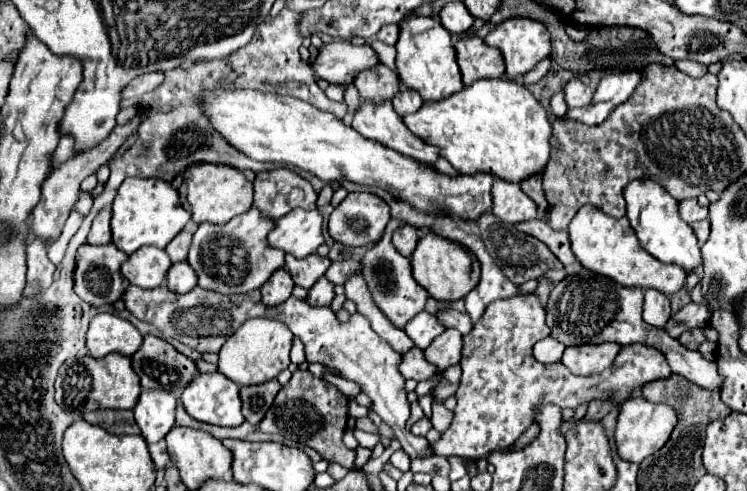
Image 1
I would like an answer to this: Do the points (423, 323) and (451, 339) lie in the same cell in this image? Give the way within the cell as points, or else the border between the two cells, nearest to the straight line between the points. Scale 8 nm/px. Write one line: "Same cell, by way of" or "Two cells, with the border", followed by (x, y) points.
Two cells, with the border (424, 350), (427, 349), (427, 347), (431, 345), (431, 343), (439, 335), (442, 335), (443, 331), (445, 331), (446, 328)

